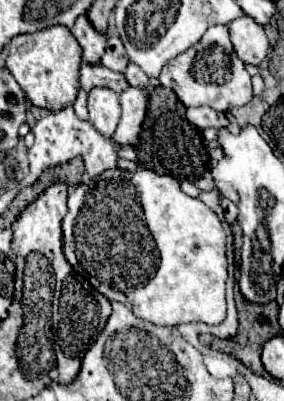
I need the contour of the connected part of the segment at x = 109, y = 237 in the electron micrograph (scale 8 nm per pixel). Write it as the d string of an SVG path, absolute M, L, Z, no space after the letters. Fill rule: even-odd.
M139 168L135 172L127 172L127 170L105 170L103 174L95 176L91 182L87 184L79 184L69 192L69 212L63 218L63 252L65 258L69 260L69 264L73 266L73 270L87 278L89 284L99 290L101 294L105 294L111 302L117 300L121 304L125 304L127 308L133 310L133 314L137 314L137 318L147 320L155 326L179 326L185 322L203 322L203 324L221 324L225 320L225 280L227 280L227 256L225 256L225 230L223 224L219 220L219 216L205 206L199 198L191 198L187 196L181 188L179 182L173 176L165 176L165 174L157 174L153 170L147 168Z

